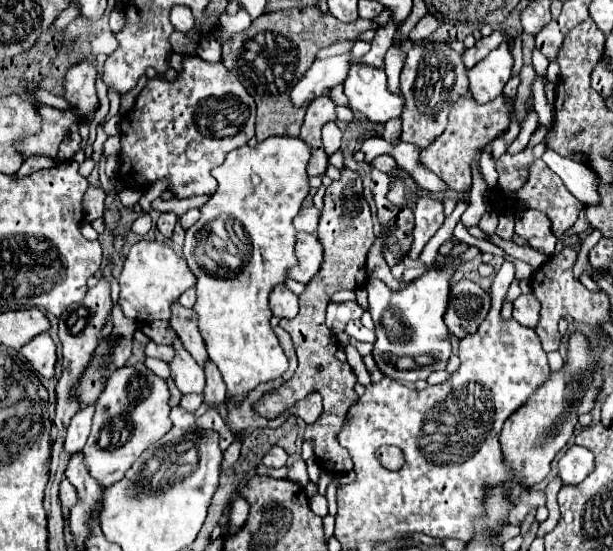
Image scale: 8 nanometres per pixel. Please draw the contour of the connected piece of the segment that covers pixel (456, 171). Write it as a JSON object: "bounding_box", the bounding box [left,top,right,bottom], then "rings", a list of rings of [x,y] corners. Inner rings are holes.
{"bounding_box":[419,95,513,193],"rings":[[[499,95],[499,99],[493,99],[491,103],[485,105],[475,103],[475,99],[471,97],[459,97],[453,103],[453,109],[449,113],[449,125],[443,131],[443,135],[439,135],[439,139],[435,139],[431,147],[425,147],[419,153],[421,165],[433,171],[447,185],[447,189],[465,193],[471,187],[471,163],[475,155],[479,153],[481,147],[491,143],[509,127],[511,117],[513,117],[513,109],[505,105],[503,95]]]}

